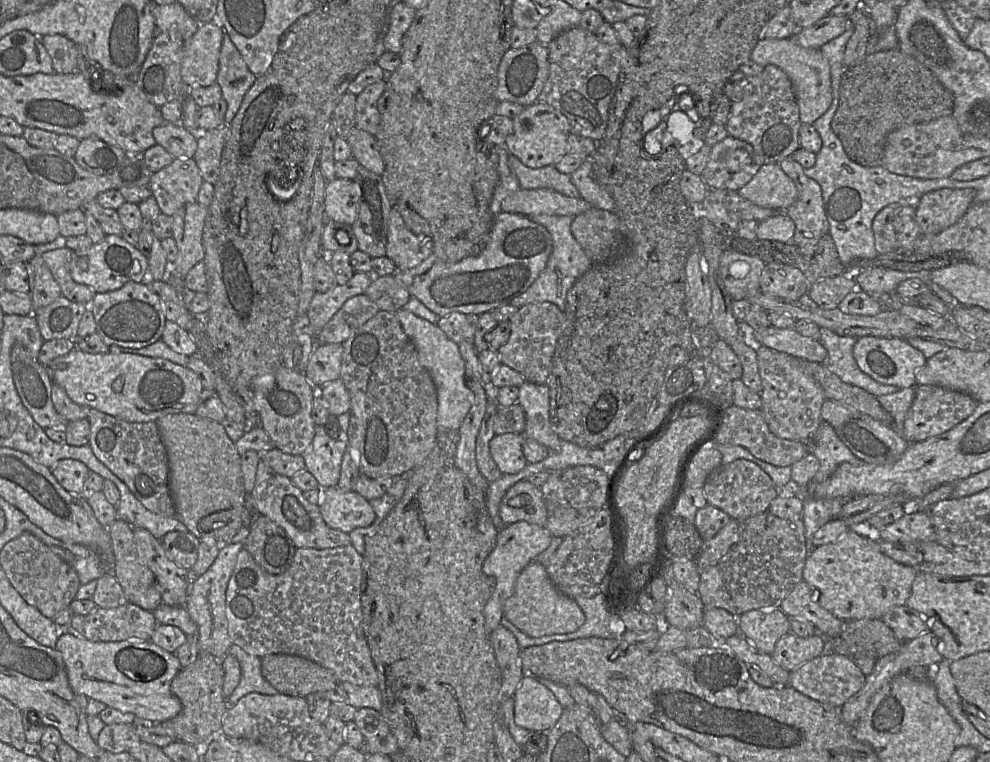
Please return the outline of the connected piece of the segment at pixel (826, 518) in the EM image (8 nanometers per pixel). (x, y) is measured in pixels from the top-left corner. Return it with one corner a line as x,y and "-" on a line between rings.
813,496
804,498
802,519
805,525
805,535
810,545
810,551
815,548
812,544
813,536
823,525
837,519
844,503
850,498
816,499

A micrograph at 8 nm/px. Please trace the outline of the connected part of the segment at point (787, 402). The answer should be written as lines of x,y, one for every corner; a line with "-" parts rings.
757,346
763,390
761,412
771,432
782,439
810,441
822,423
821,409
827,399
822,387
802,369
802,359
765,346

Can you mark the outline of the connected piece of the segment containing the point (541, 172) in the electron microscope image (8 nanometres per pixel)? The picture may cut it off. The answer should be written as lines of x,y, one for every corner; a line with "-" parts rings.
509,154
509,165
516,175
522,189
547,188
569,197
581,197
572,183
571,175
561,173
555,166
531,168
513,154

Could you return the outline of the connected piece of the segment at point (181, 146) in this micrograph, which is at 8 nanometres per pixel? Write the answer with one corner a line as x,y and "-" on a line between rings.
164,122
153,129
157,145
165,148
174,158
192,158
197,150
197,139
178,123

